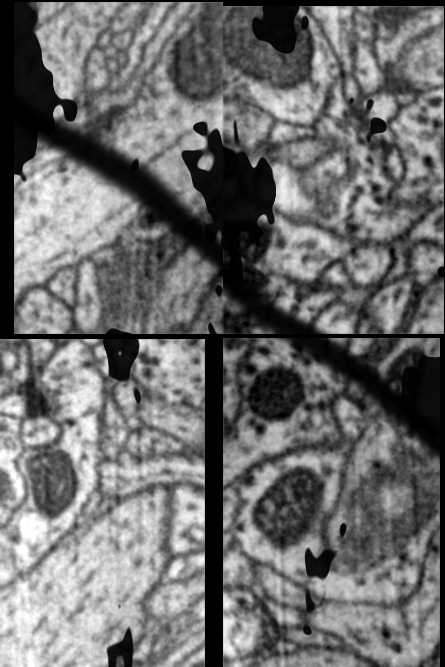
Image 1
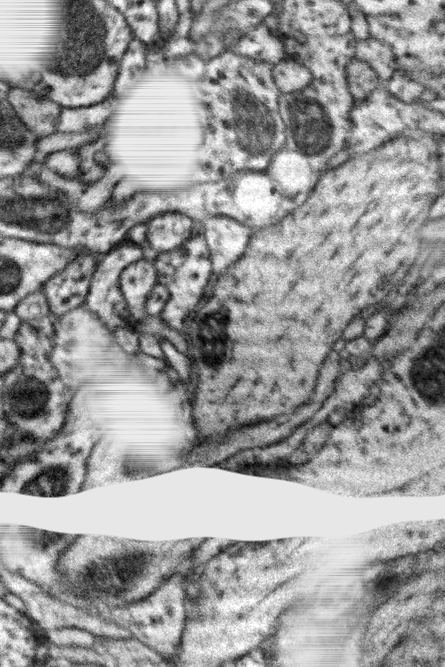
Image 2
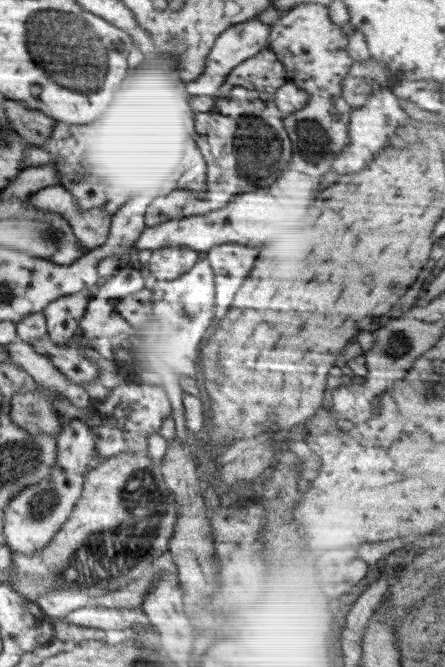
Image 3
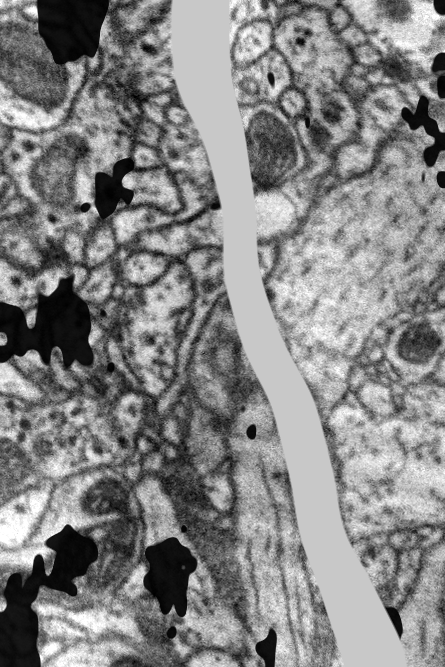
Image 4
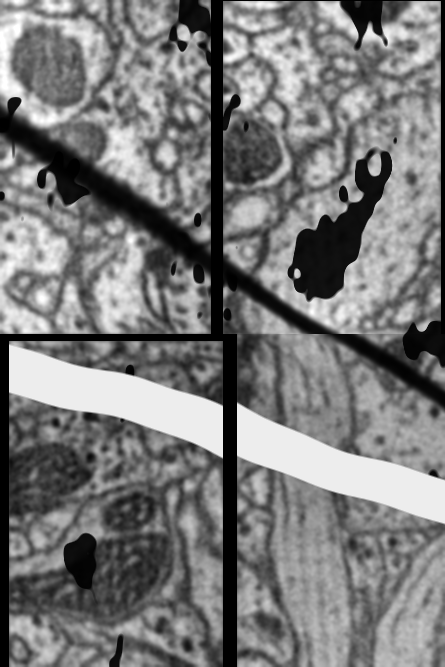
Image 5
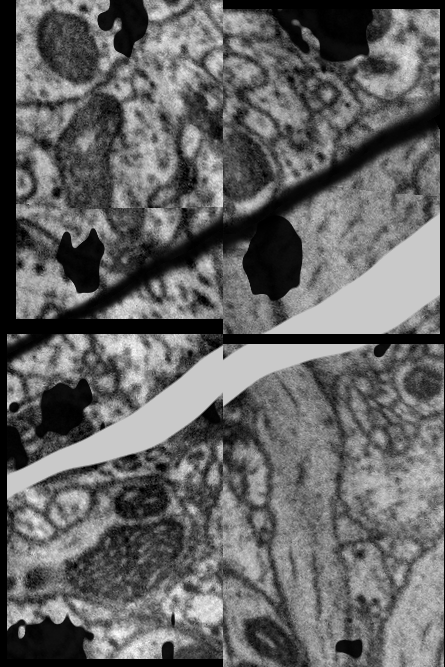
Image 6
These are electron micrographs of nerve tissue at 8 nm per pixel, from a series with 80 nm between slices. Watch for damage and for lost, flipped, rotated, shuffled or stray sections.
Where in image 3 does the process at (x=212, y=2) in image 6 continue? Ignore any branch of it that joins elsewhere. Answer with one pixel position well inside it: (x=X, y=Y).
(x=242, y=42)

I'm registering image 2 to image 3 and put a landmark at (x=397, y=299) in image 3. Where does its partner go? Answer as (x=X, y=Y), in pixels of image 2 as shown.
(x=396, y=283)

